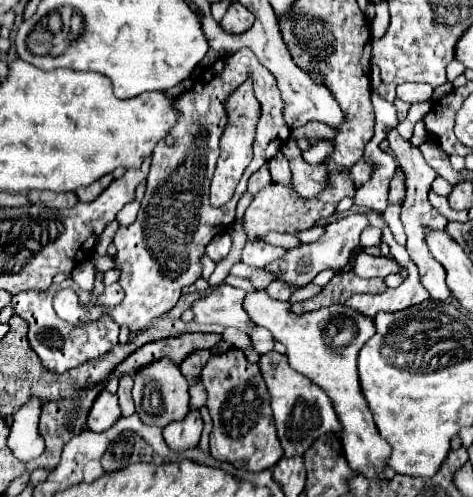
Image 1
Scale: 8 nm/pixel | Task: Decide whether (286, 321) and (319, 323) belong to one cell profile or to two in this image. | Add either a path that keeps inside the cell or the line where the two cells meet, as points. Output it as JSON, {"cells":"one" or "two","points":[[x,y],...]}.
{"cells":"one","points":[[303,333]]}

